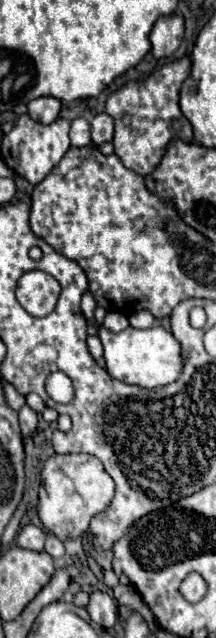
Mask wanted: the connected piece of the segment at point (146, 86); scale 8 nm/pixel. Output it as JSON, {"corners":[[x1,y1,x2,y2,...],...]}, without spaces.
{"corners":[[182,57,172,63,166,63,158,71,154,71,148,79,132,81,120,87,106,101,106,113,114,119,116,125,116,133,112,139,114,153,120,157,124,167,136,171,142,177,154,173,172,139,194,143,192,125,182,115,178,105,180,87,182,81,190,75,190,65,192,65,190,57]]}

